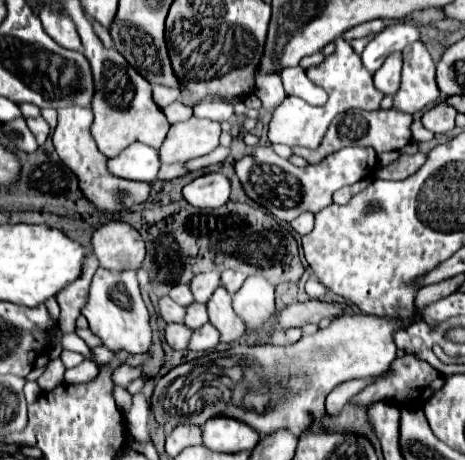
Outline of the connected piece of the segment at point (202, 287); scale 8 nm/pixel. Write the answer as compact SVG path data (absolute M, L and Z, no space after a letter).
M218 270L206 272L206 274L198 274L190 282L190 288L192 288L192 294L194 294L196 302L202 302L202 304L206 304L210 300L210 296L214 294L214 290L218 286L220 286L220 272Z

